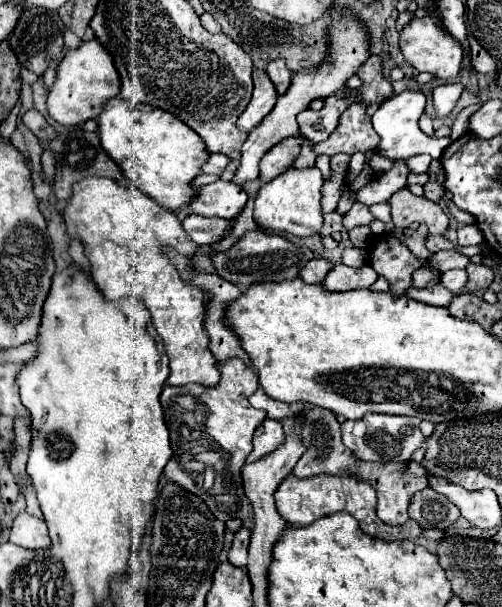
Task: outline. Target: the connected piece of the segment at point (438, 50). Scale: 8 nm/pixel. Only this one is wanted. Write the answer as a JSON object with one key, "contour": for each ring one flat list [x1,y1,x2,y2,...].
{"contour":[[422,17,422,19,412,19,408,27,400,33,400,49,406,61,418,69,418,71,428,71,440,81,452,81,460,75,462,71,462,47,450,37,444,29,440,29,432,17]]}

